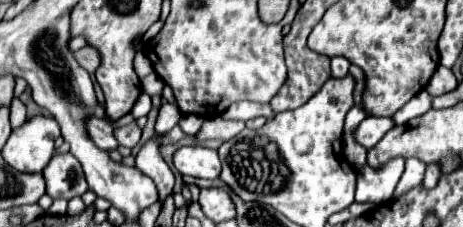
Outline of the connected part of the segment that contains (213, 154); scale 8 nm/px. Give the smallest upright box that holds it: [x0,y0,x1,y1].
[174,146,220,180]

